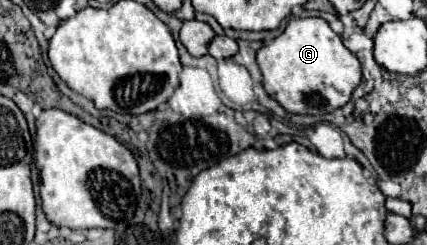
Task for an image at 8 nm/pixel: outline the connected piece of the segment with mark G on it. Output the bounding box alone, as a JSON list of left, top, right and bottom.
[257,17,361,113]

